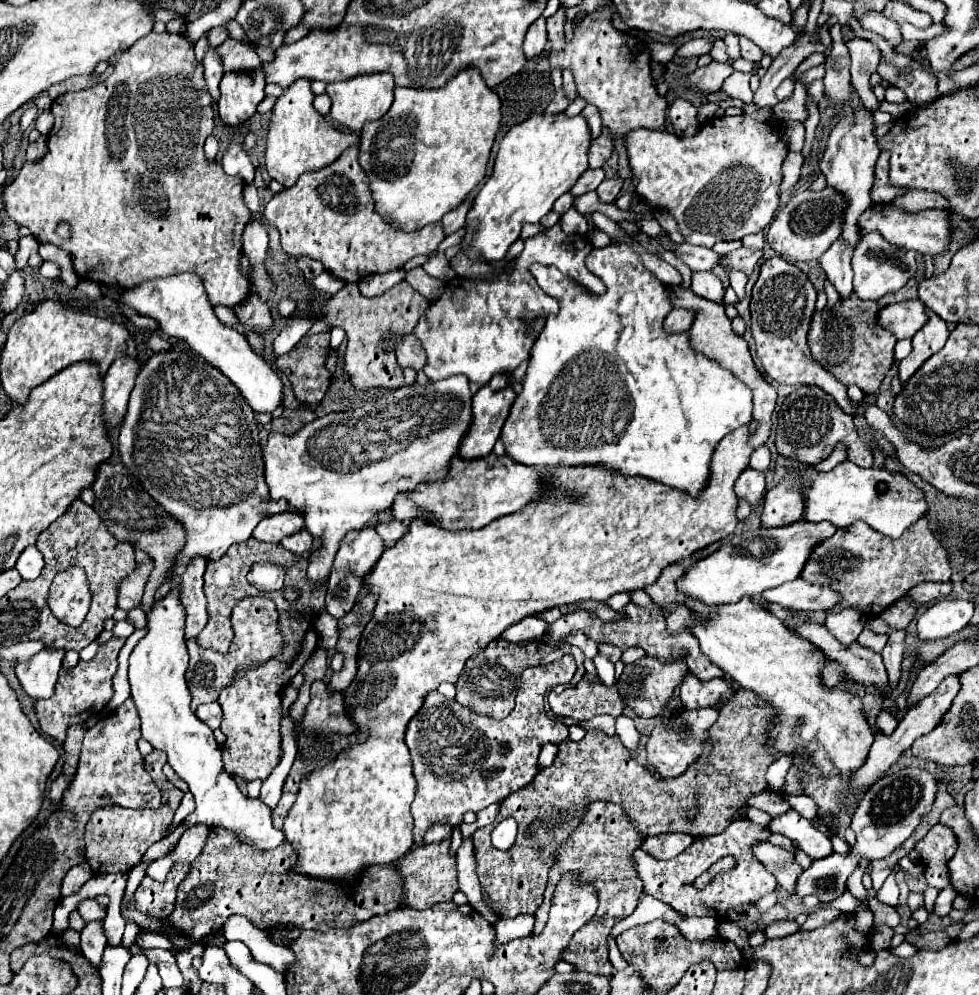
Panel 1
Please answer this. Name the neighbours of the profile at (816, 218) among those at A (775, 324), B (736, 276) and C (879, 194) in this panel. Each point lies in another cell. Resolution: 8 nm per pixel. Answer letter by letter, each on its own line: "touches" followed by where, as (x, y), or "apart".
A: touches (785, 259)
B: apart
C: apart

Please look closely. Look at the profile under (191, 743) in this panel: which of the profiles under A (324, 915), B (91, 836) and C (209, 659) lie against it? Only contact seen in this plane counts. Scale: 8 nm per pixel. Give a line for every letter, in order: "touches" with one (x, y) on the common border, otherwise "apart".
A: touches (244, 843)
B: touches (163, 753)
C: touches (185, 677)

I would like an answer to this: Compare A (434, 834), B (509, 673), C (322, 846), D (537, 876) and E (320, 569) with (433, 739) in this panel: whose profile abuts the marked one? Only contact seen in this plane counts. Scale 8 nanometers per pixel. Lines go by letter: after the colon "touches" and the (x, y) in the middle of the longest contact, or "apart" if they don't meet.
A: touches (434, 825)
B: touches (491, 716)
C: touches (412, 765)
D: touches (519, 789)
E: apart

